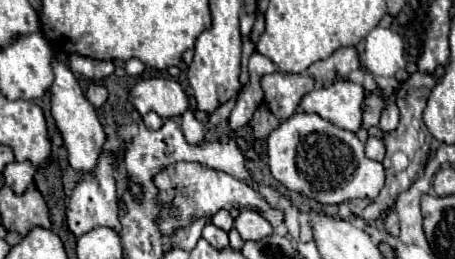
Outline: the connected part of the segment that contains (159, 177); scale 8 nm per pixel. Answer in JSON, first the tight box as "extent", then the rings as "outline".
{"extent":[154,162,282,236],"outline":[[[176,162],[164,166],[156,176],[154,184],[158,188],[158,204],[160,204],[160,218],[158,230],[162,236],[172,236],[176,230],[184,230],[192,224],[194,218],[210,218],[218,210],[254,210],[264,216],[272,226],[282,226],[282,214],[274,210],[256,190],[252,190],[246,182],[232,178],[226,172],[206,168],[196,162]]]}

